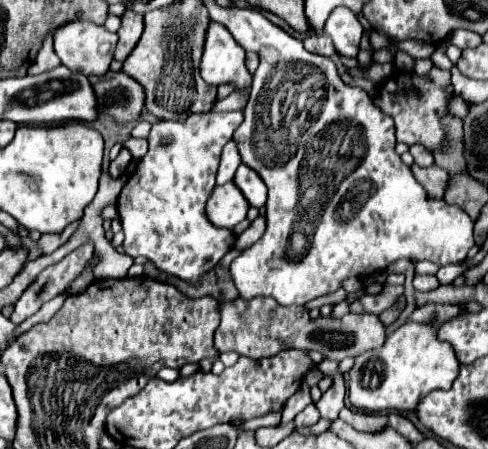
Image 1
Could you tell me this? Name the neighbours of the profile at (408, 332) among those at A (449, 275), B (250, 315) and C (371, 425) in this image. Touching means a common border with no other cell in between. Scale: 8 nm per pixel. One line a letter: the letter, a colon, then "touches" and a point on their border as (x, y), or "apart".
A: apart
B: touches (372, 349)
C: touches (369, 412)

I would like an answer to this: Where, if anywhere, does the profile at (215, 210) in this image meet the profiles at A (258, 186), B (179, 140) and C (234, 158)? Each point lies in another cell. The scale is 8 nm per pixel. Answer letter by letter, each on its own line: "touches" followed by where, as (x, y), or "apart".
A: touches (241, 192)
B: touches (206, 213)
C: touches (224, 183)

